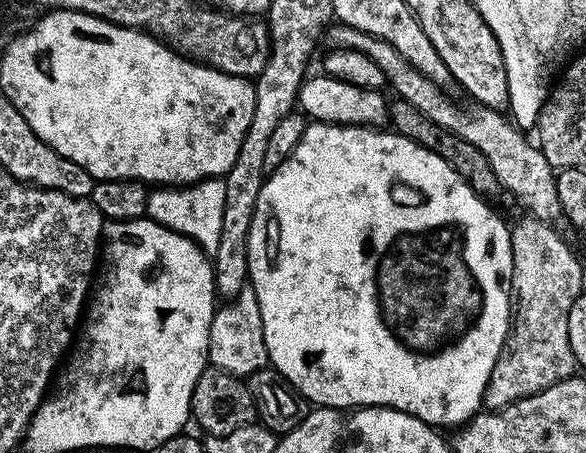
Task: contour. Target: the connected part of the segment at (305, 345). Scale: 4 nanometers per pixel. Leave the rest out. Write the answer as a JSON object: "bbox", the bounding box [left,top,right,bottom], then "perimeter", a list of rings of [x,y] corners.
{"bbox":[248,123,514,427],"perimeter":[[[333,123],[307,124],[304,135],[300,135],[300,143],[296,143],[292,155],[288,155],[288,159],[284,159],[284,163],[280,163],[280,167],[273,170],[262,182],[262,190],[256,199],[256,211],[254,212],[250,238],[248,239],[248,267],[250,268],[248,281],[256,291],[256,299],[260,303],[262,322],[264,323],[264,343],[270,356],[269,364],[278,369],[280,375],[284,375],[284,379],[288,379],[288,383],[292,383],[292,387],[296,387],[296,391],[303,393],[307,402],[314,407],[343,411],[349,411],[355,407],[385,407],[411,413],[413,417],[418,417],[421,421],[426,421],[429,425],[435,427],[443,427],[442,425],[461,427],[465,425],[475,413],[483,408],[482,396],[486,390],[486,384],[492,375],[492,367],[504,347],[512,324],[512,282],[514,276],[512,275],[510,225],[507,222],[502,222],[489,208],[493,209],[474,192],[474,188],[453,167],[448,163],[444,163],[444,159],[440,159],[440,155],[428,151],[423,145],[419,145],[417,141],[412,140],[411,137],[401,137],[400,134],[387,131],[382,127],[335,125]]]}

